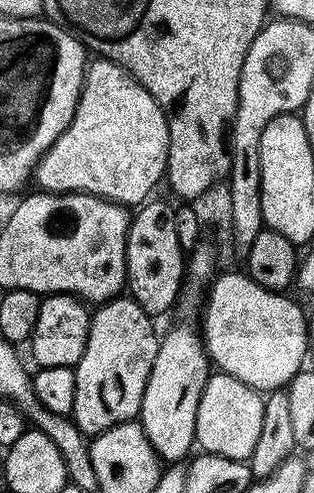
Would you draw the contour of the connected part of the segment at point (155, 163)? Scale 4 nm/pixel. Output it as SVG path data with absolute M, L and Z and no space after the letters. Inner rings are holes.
M97 57L88 64L85 84L71 125L67 125L64 133L54 141L51 149L47 149L45 156L36 165L36 186L42 191L78 191L84 195L110 199L112 203L140 205L156 192L153 190L157 182L165 179L168 156L169 122L165 119L164 109L122 67L110 59Z

